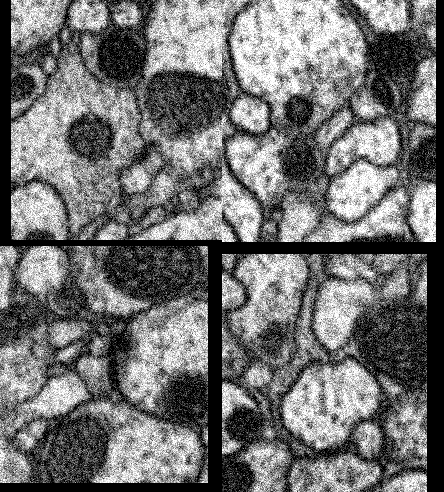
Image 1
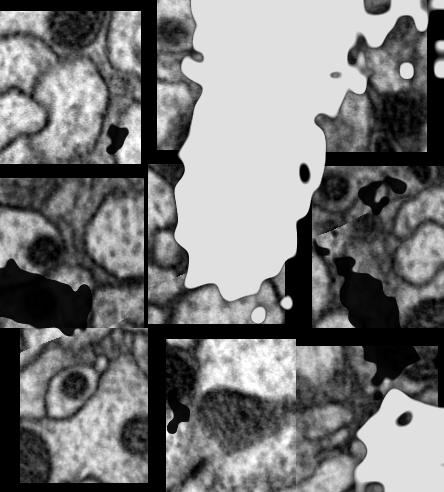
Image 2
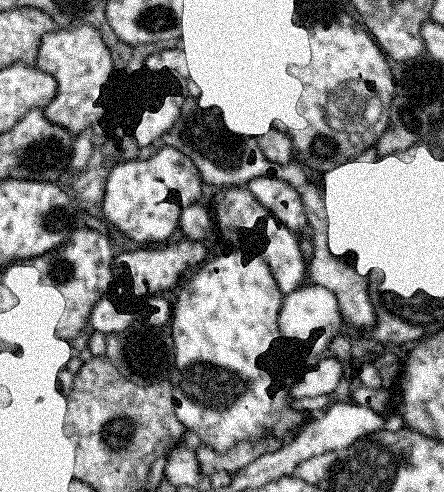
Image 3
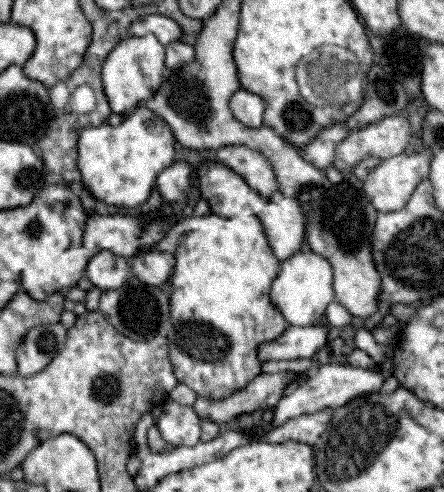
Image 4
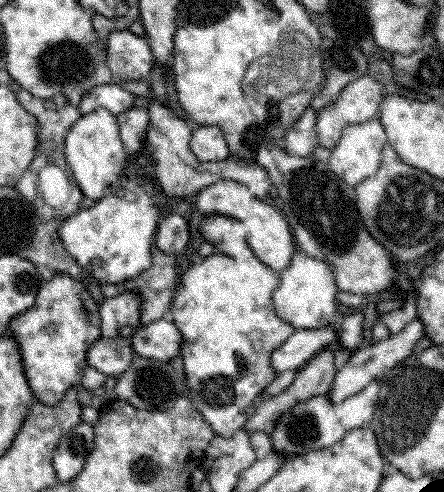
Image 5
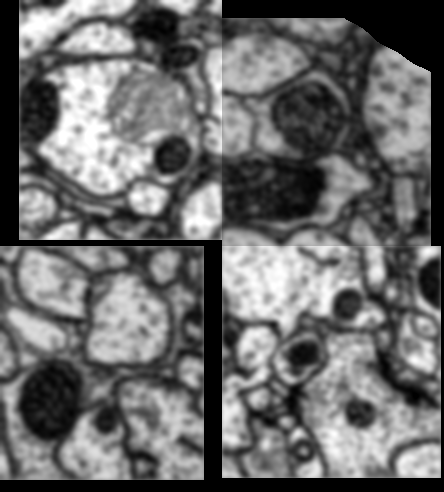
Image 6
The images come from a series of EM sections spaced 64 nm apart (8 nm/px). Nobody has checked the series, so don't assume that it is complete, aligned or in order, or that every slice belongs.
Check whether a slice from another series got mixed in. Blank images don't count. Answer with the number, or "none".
none

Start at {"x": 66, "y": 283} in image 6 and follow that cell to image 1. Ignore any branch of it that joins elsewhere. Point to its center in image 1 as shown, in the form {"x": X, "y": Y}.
{"x": 339, "y": 304}

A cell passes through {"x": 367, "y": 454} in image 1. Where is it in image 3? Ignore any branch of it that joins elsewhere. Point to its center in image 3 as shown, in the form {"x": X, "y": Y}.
{"x": 196, "y": 221}

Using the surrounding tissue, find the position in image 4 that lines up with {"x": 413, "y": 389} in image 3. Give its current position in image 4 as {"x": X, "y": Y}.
{"x": 405, "y": 354}

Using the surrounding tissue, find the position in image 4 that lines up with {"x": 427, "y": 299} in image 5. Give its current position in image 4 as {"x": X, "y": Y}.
{"x": 413, "y": 342}

